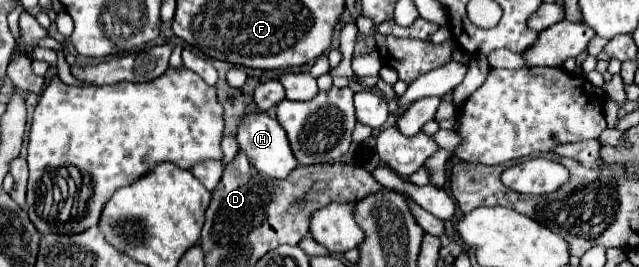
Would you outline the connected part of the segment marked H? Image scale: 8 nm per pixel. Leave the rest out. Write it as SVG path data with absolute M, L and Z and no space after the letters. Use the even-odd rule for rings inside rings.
M265 112L247 114L245 120L241 120L241 124L237 128L237 142L239 142L239 150L243 150L247 154L247 158L249 158L249 162L265 176L283 180L299 166L299 162L295 160L295 154L291 154L291 146L289 146L287 134L277 124L277 120L271 118Z

